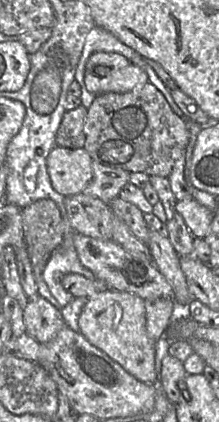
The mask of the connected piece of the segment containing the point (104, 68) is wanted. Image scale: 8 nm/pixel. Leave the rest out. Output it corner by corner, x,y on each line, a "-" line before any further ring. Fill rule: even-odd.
95,52
86,63
84,83
88,92
100,95
126,93
149,83
149,79
142,68
123,55

